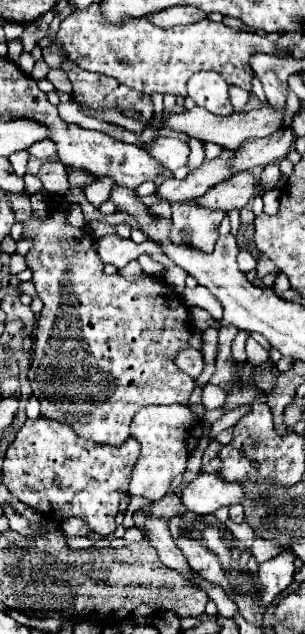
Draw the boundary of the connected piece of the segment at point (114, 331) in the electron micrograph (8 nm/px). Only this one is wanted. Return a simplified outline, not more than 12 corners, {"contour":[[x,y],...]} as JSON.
{"contour":[[62,199],[22,225],[42,415],[118,445],[188,403],[190,313],[106,275]]}

